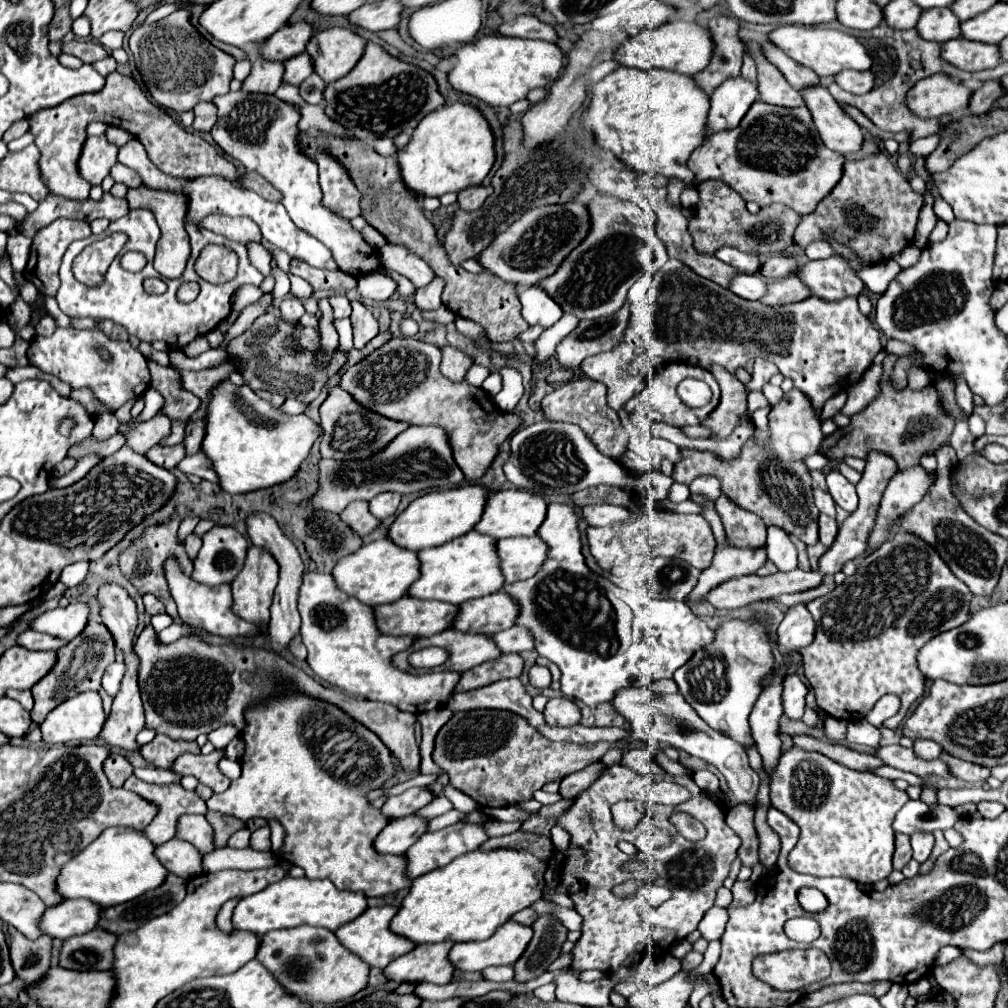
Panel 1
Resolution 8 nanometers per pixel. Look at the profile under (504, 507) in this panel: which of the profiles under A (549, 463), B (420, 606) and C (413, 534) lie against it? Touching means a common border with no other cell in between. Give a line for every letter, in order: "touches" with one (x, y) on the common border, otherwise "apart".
A: touches (529, 491)
B: apart
C: touches (483, 510)

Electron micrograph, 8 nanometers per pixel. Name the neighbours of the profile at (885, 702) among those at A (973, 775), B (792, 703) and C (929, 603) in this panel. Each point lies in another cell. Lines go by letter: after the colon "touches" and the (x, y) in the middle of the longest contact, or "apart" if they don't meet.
A: apart
B: apart
C: touches (884, 695)

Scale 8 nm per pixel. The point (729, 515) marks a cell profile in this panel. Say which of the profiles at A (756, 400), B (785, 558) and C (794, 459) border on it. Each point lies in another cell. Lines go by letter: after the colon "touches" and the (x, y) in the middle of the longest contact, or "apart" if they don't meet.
A: apart
B: touches (766, 535)
C: touches (745, 509)

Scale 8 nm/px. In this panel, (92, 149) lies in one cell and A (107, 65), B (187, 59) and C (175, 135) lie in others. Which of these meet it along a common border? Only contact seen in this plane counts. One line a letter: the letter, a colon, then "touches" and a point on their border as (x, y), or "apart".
A: apart
B: apart
C: touches (78, 163)

